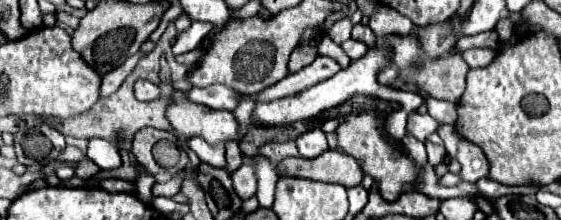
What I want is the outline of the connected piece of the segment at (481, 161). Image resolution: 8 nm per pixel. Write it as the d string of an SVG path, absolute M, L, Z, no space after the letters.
M460 139L460 143L458 143L458 157L456 159L462 165L460 177L468 183L476 183L478 179L486 177L490 171L486 155L478 147L474 147L472 143L468 143L464 139Z

